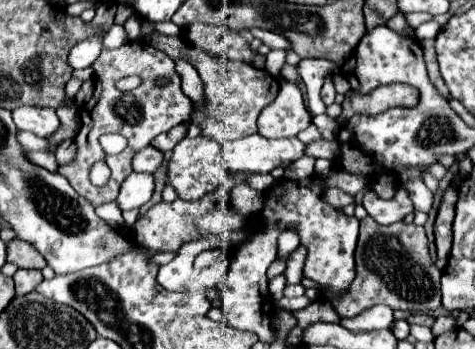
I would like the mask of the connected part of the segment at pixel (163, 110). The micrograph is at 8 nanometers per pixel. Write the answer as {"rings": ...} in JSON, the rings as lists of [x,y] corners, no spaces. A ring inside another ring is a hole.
{"rings":[[[129,41],[129,43],[121,45],[119,49],[103,51],[101,57],[93,63],[93,69],[95,69],[95,93],[79,109],[81,129],[75,137],[75,143],[77,143],[75,163],[59,167],[57,173],[67,177],[69,183],[73,185],[73,189],[79,195],[87,197],[93,205],[101,205],[105,201],[115,201],[117,199],[121,183],[133,171],[131,169],[131,159],[137,151],[147,147],[159,133],[165,133],[167,129],[171,129],[179,123],[187,123],[191,119],[193,101],[181,91],[181,77],[175,71],[175,61],[167,53],[157,51],[155,47],[151,47],[147,41],[139,41],[139,43]],[[129,75],[137,75],[143,81],[133,91],[123,93],[115,87],[115,83],[117,83],[117,79],[123,79],[123,77],[129,77]],[[157,75],[167,75],[169,83],[165,87],[157,87],[155,85]],[[105,133],[121,133],[127,139],[125,151],[121,151],[119,155],[107,157],[103,147],[99,145],[99,137],[105,135]],[[99,159],[105,159],[105,163],[111,169],[111,177],[103,187],[95,187],[89,181],[89,169]]]}

